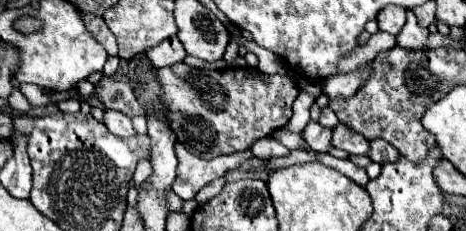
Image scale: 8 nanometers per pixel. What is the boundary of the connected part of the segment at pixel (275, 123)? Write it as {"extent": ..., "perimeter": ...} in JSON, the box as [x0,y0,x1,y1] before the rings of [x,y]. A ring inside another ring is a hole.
{"extent":[156,64,300,160],"perimeter":[[[174,64],[156,70],[162,82],[162,104],[164,104],[164,114],[168,116],[178,142],[182,146],[204,160],[212,160],[222,154],[234,154],[240,150],[250,148],[254,140],[260,140],[274,130],[282,128],[288,124],[292,116],[292,102],[300,94],[298,86],[290,76],[282,74],[262,74],[258,68],[224,68],[224,70],[198,70],[190,68],[188,64]]]}

